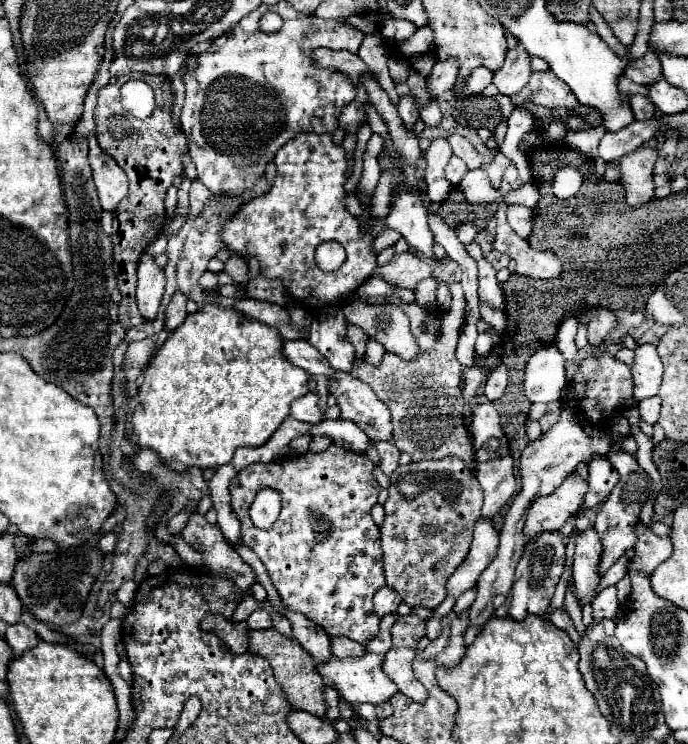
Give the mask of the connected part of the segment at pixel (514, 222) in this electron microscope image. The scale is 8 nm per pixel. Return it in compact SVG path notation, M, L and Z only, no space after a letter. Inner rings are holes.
M509 205L507 207L507 221L511 225L511 229L527 239L531 235L531 209L525 205Z

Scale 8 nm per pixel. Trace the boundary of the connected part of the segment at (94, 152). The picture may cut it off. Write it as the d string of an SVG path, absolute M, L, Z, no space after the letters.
M93 133L87 137L87 141L89 141L89 163L93 169L93 179L101 207L105 211L115 211L121 199L127 195L129 187L125 171L99 147Z

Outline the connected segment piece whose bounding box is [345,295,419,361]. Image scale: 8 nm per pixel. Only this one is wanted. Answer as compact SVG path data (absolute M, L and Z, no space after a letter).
M381 295L379 299L371 299L371 307L369 307L367 301L355 299L349 305L345 305L345 319L349 323L361 327L369 339L379 341L383 345L385 353L393 353L393 355L399 355L403 361L411 361L419 353L419 345L415 343L415 337L411 333L409 319L405 317L405 313L401 309L397 309L397 305L385 305L385 301L389 301L389 297Z

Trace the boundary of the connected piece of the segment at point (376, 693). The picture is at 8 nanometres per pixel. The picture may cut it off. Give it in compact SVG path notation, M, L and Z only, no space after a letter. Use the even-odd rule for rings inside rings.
M367 653L363 657L349 657L349 659L337 659L333 657L329 663L321 663L317 665L321 677L331 683L339 695L349 701L351 705L361 705L361 703L385 703L389 701L399 689L397 685L383 673L383 657L381 655L373 655L373 653Z

